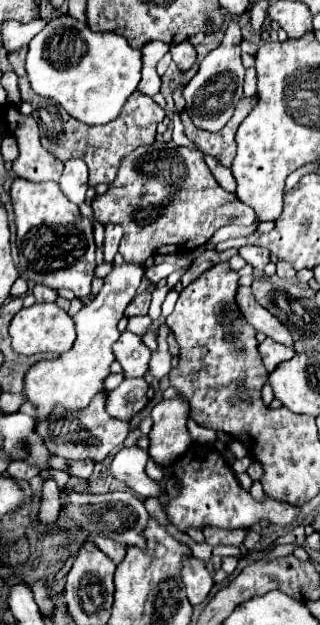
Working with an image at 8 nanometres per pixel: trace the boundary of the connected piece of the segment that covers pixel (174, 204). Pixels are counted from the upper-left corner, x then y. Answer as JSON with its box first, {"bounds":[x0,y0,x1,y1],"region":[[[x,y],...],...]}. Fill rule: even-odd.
{"bounds":[92,145,256,263],"region":[[[166,145],[166,147],[138,147],[132,151],[128,157],[124,157],[116,181],[108,187],[104,195],[98,195],[92,201],[94,217],[106,225],[106,223],[118,223],[124,227],[122,243],[120,243],[120,255],[124,257],[126,263],[144,263],[152,255],[160,253],[186,253],[192,251],[200,245],[204,245],[212,233],[228,223],[236,225],[252,225],[256,219],[256,213],[240,203],[236,195],[224,191],[208,165],[204,163],[204,153],[200,149],[188,149],[188,147],[176,147],[176,145]]]}

